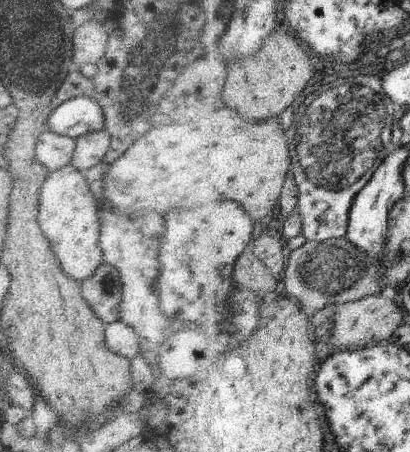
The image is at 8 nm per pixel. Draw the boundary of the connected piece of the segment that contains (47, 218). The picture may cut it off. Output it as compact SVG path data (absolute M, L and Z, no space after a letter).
M72 163L49 171L45 178L39 194L38 223L67 277L82 283L94 275L103 255L98 247L101 217L98 217L97 200L90 192L85 173Z

